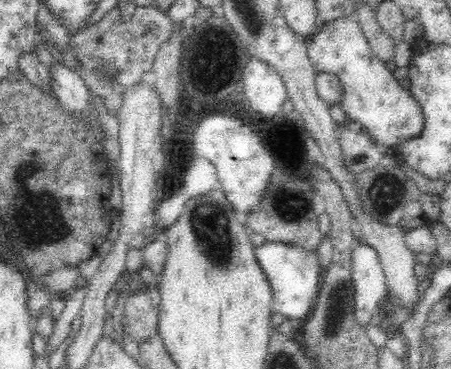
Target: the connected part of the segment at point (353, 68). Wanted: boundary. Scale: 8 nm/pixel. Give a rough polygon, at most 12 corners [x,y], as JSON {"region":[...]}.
{"region":[[353,17],[306,38],[339,105],[392,150],[420,135],[421,105]]}

